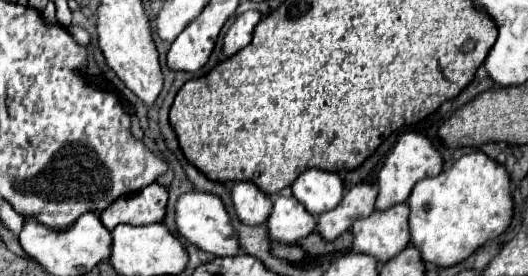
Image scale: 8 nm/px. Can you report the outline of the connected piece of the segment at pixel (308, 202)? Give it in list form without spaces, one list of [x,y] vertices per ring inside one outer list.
[[[309,169],[297,177],[297,181],[291,185],[293,197],[305,205],[305,209],[317,217],[325,211],[331,211],[337,207],[337,203],[343,197],[343,181],[337,173],[321,171],[321,169]]]

